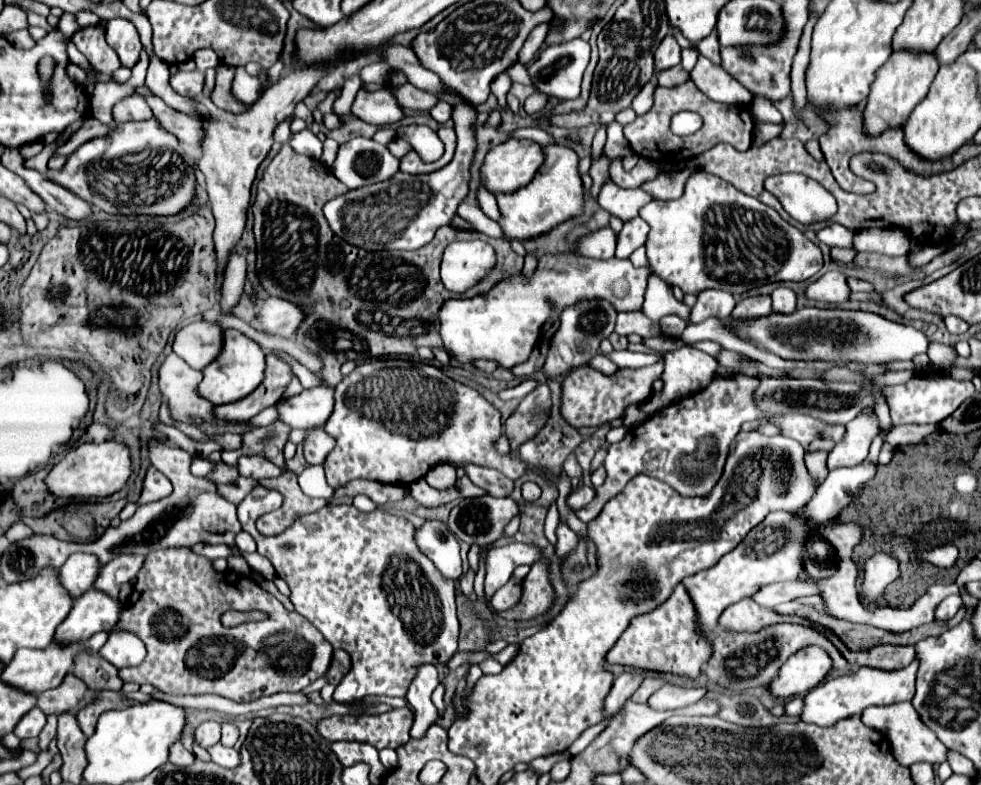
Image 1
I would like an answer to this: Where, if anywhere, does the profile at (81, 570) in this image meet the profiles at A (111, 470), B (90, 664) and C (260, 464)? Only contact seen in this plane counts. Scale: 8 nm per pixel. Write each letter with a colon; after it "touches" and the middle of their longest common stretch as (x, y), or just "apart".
A: apart
B: apart
C: apart

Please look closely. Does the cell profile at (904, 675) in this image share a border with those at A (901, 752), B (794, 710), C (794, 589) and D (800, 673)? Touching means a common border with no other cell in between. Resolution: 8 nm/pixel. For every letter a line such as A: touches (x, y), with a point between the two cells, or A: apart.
A: touches (884, 706)
B: touches (802, 707)
C: apart
D: touches (815, 685)

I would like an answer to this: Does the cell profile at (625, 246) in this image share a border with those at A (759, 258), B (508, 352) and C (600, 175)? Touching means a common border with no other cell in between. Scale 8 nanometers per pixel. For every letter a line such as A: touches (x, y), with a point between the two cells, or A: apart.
A: touches (648, 225)
B: touches (621, 257)
C: apart

